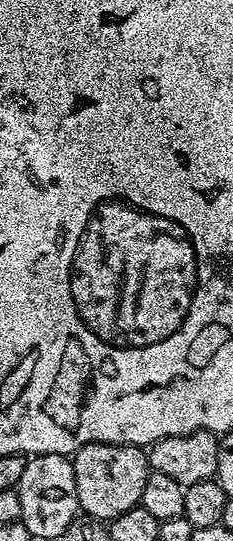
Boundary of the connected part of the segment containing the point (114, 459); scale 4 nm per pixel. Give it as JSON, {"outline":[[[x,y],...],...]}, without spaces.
{"outline":[[[93,441],[81,445],[72,454],[72,460],[76,471],[78,507],[87,518],[109,523],[114,518],[124,515],[124,511],[139,508],[144,483],[152,472],[145,448]]]}

